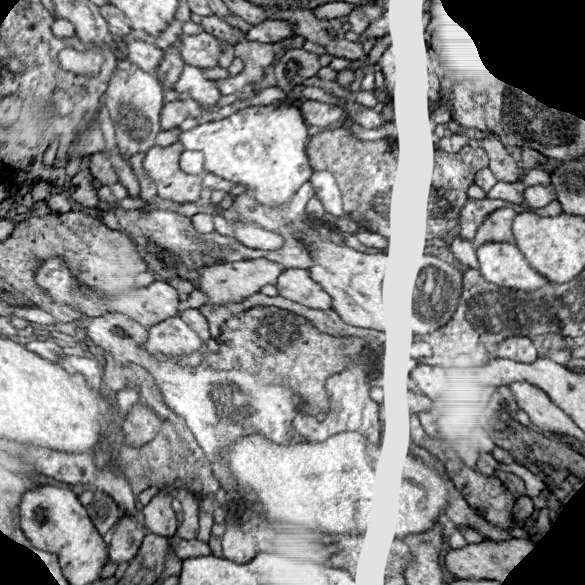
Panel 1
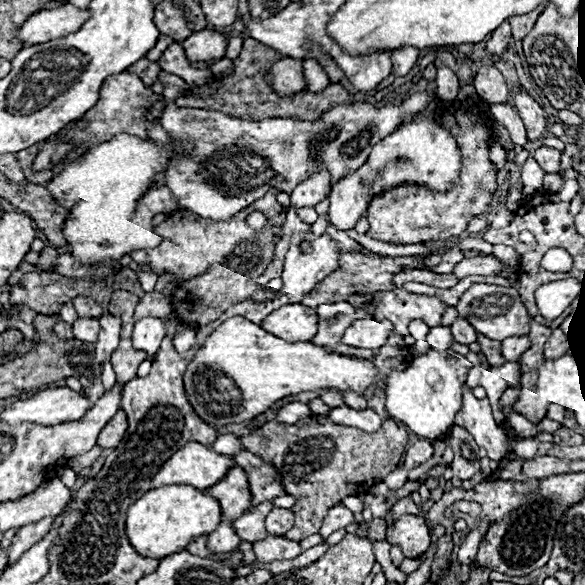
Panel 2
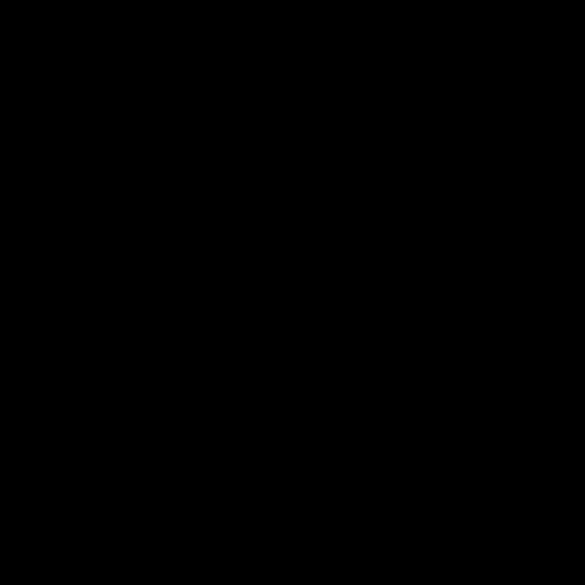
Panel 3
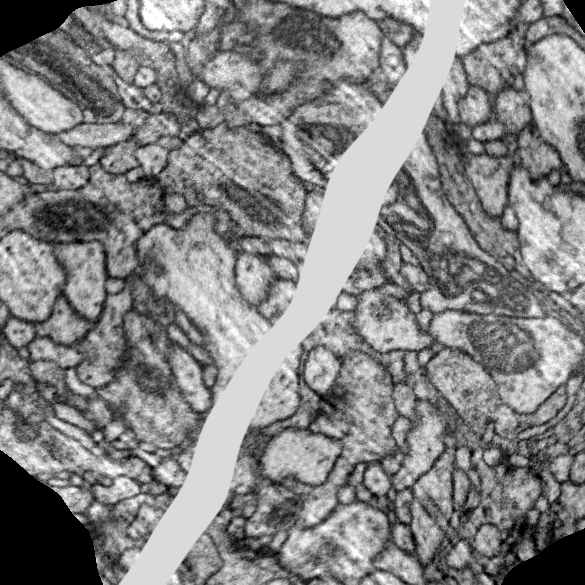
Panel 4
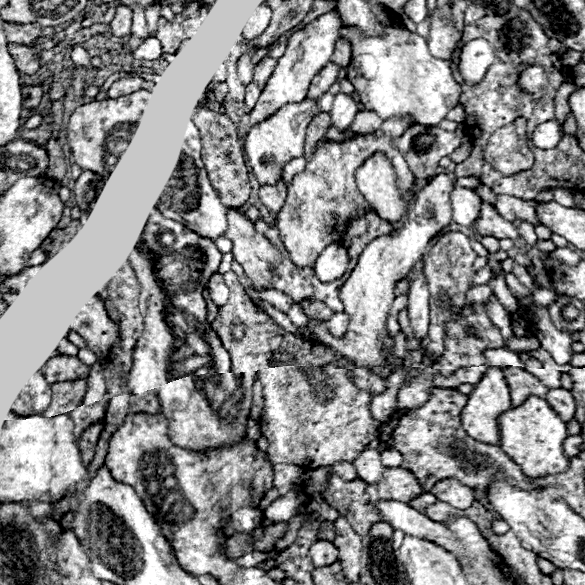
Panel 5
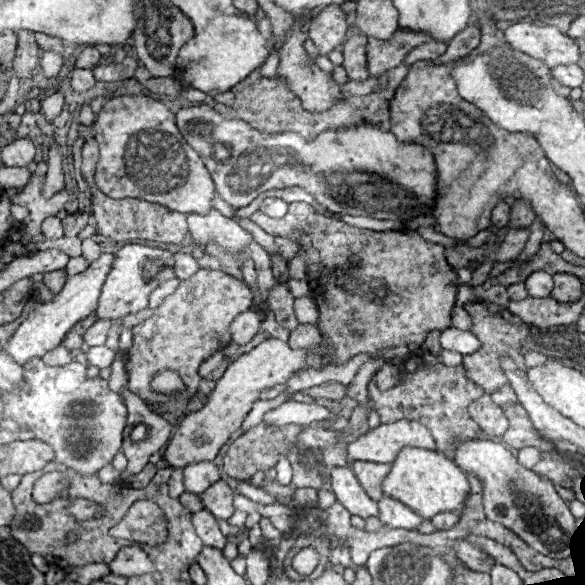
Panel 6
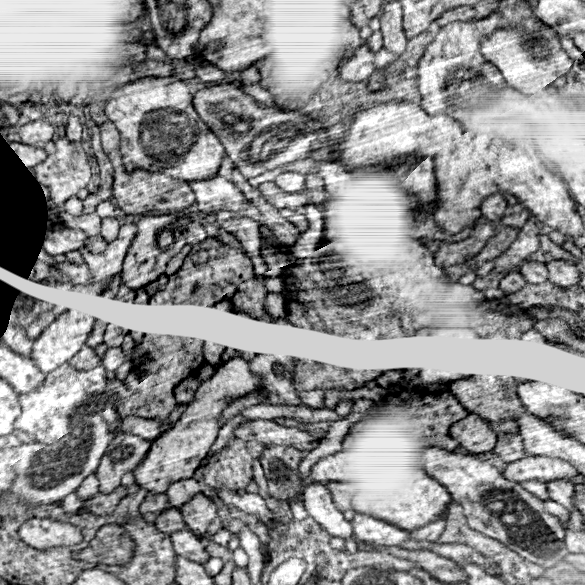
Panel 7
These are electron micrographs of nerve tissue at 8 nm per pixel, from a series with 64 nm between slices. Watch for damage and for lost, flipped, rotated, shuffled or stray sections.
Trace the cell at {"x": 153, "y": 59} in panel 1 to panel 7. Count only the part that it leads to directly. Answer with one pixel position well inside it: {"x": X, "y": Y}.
{"x": 86, "y": 360}

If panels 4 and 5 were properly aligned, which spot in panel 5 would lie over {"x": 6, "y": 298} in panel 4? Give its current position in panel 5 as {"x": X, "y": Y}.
{"x": 562, "y": 433}

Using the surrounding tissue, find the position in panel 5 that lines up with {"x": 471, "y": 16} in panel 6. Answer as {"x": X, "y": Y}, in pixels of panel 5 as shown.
{"x": 51, "y": 499}

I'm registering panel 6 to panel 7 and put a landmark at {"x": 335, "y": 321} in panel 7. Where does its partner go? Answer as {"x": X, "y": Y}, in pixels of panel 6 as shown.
{"x": 359, "y": 316}

